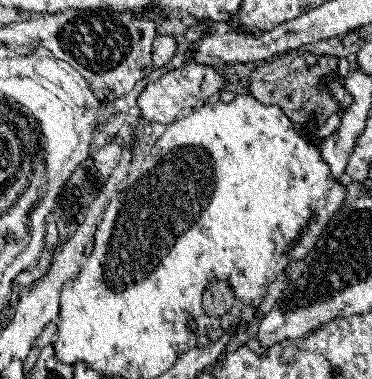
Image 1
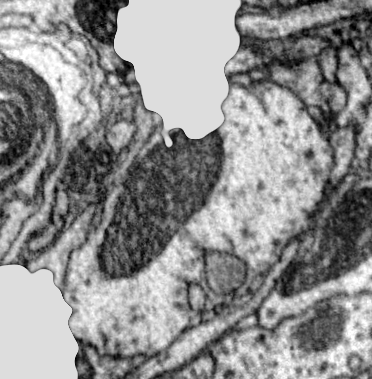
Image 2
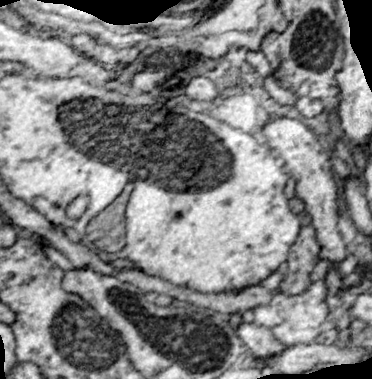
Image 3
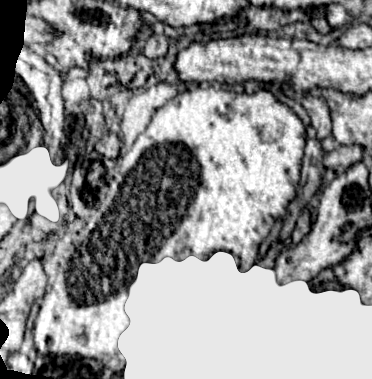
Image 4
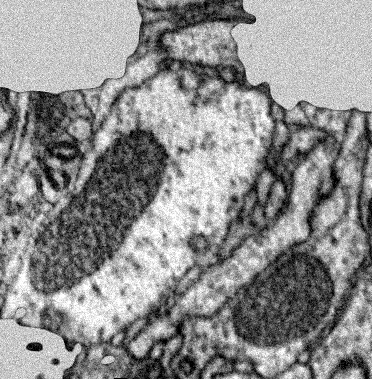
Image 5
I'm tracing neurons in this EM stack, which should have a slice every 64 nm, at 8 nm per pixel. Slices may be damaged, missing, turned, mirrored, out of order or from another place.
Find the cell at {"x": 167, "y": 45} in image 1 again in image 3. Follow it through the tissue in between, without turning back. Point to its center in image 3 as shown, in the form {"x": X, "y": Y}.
{"x": 309, "y": 108}

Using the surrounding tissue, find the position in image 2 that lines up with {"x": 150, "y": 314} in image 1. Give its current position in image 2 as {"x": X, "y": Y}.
{"x": 155, "y": 290}

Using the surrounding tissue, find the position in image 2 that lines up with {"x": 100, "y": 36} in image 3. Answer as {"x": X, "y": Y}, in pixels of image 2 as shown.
{"x": 39, "y": 219}

